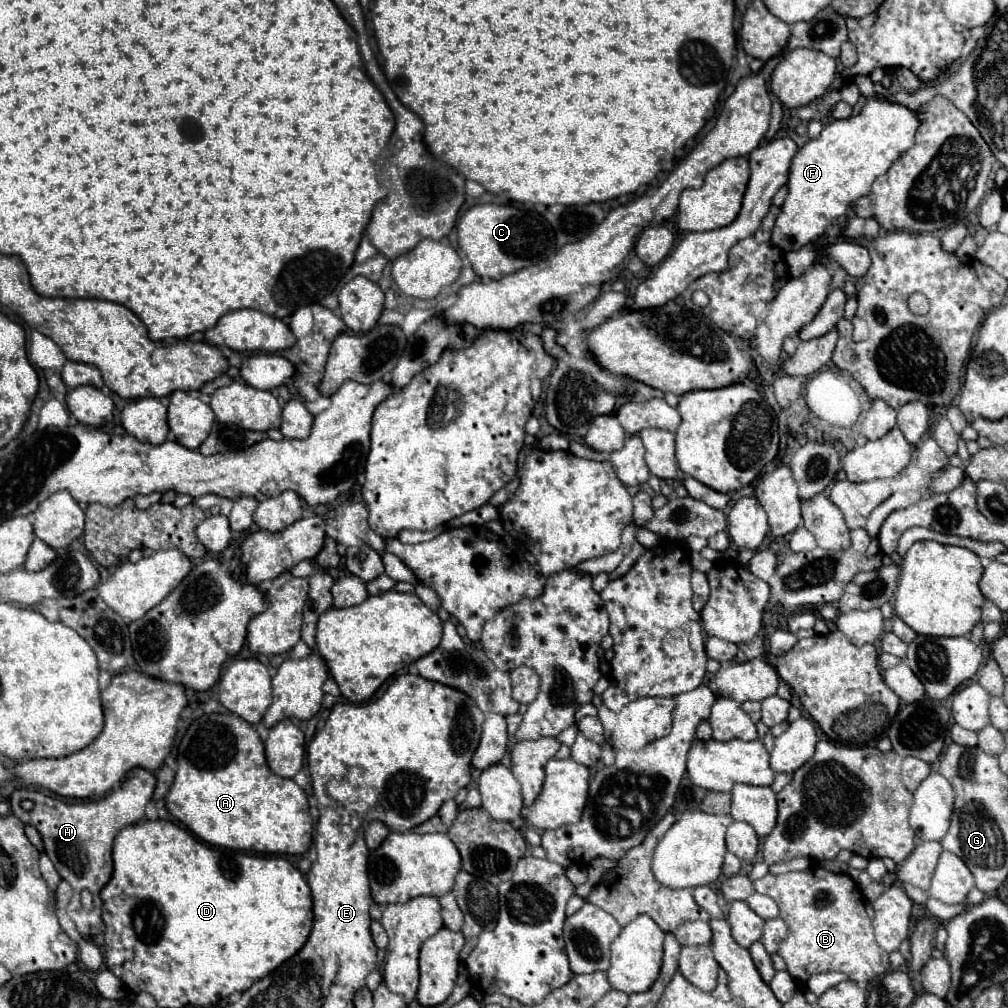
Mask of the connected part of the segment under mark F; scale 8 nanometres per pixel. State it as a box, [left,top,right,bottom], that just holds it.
[769,99,917,253]

